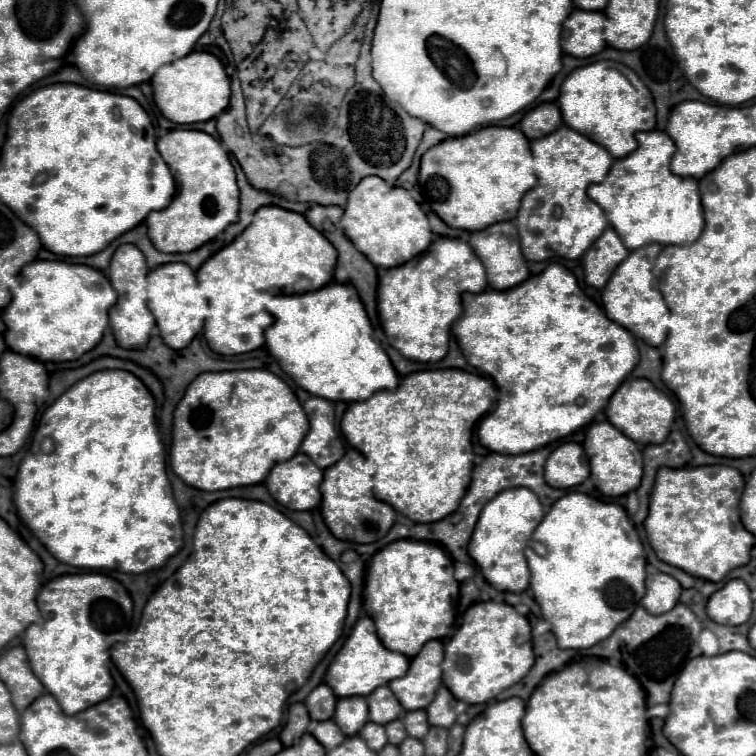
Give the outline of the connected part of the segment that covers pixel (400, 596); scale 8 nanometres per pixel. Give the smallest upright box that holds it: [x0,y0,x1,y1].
[363,539,460,657]

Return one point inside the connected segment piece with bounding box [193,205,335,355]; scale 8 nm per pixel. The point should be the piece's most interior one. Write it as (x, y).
(279, 253)

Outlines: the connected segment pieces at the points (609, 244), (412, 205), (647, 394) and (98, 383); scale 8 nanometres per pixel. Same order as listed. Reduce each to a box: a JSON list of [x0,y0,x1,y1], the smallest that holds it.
[[583,227,629,289],[341,177,433,267],[605,377,675,445],[13,369,183,573]]

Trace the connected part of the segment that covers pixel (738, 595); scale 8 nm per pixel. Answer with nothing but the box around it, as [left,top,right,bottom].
[707,579,753,625]

